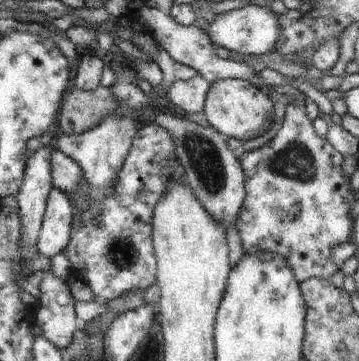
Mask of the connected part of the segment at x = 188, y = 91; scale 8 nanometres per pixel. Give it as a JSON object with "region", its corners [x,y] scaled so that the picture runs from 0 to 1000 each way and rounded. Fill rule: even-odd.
{"region":[[[560,208],[518,224],[496,222],[457,241],[465,249],[462,283],[499,294],[515,310],[565,313],[585,227]]]}

